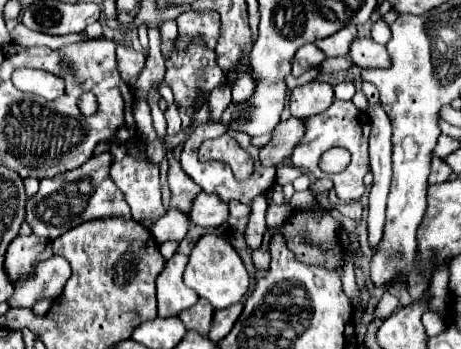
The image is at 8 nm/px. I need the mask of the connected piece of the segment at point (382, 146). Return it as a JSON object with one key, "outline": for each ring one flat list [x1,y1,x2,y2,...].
{"outline":[[375,104,369,112,371,136,369,136,369,158,371,172,375,176,369,190,369,242,375,248,383,238,385,224,385,202,392,182,392,125,381,104]]}

